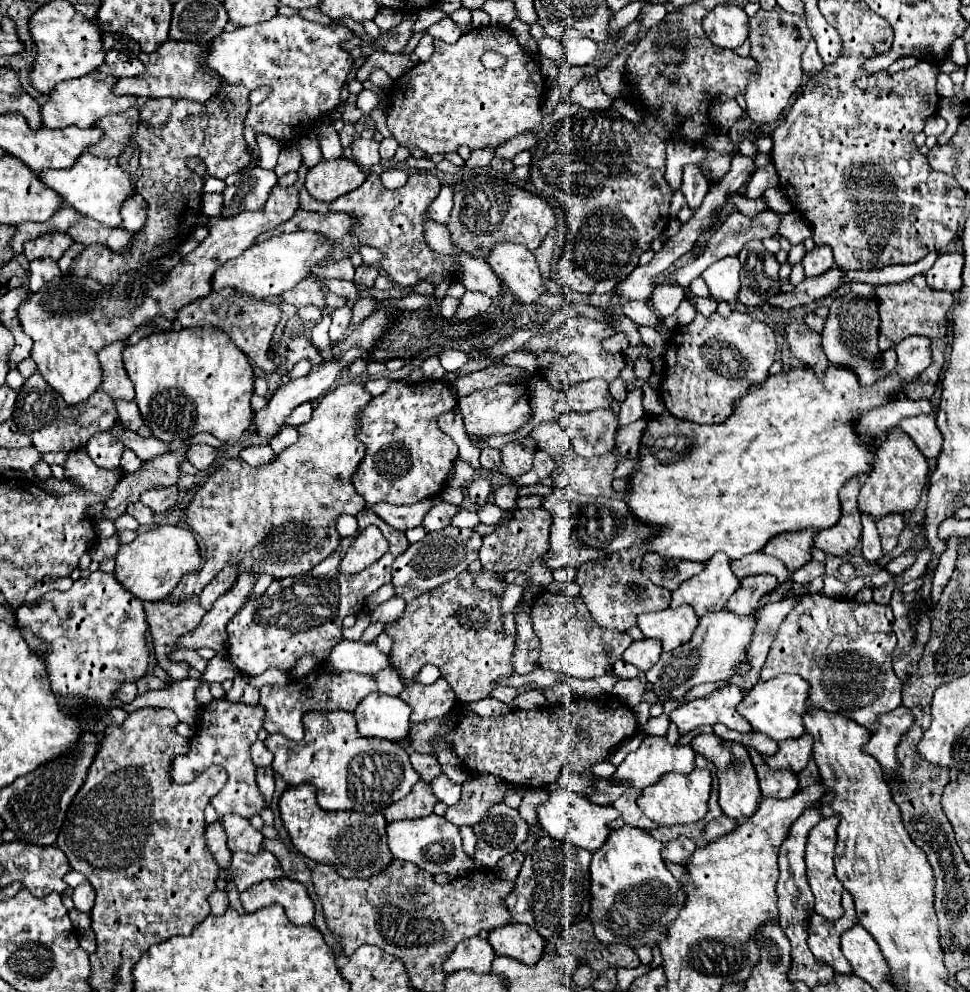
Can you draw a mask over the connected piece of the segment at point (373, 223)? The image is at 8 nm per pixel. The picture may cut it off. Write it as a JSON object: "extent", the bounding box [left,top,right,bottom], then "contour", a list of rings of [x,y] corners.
{"extent":[301,173,459,287],"contour":[[[371,173],[361,187],[357,187],[355,191],[339,197],[339,201],[333,201],[331,205],[327,203],[319,203],[315,201],[305,187],[301,187],[301,209],[307,211],[345,211],[349,215],[353,215],[357,219],[357,225],[353,229],[353,235],[357,235],[361,245],[369,245],[375,247],[383,253],[381,259],[381,269],[385,271],[385,275],[389,275],[395,283],[409,287],[409,285],[417,285],[419,281],[429,281],[433,285],[441,283],[441,275],[443,273],[451,273],[453,277],[459,273],[459,265],[455,261],[455,257],[451,255],[439,255],[435,253],[423,237],[423,223],[427,221],[425,217],[425,209],[427,205],[435,199],[437,195],[437,179],[429,175],[429,173],[415,173],[409,175],[407,183],[401,189],[385,189],[381,185],[381,179],[377,173]]]}

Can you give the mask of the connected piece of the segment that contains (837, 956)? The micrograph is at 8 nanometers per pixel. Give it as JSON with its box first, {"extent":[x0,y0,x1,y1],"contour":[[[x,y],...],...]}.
{"extent":[809,891,857,975],"contour":[[[847,891],[843,893],[843,909],[845,909],[845,915],[835,923],[829,923],[819,915],[811,917],[811,923],[809,923],[809,947],[811,947],[811,953],[817,957],[819,963],[833,967],[833,971],[839,973],[839,975],[851,975],[853,969],[851,969],[849,961],[843,957],[843,953],[841,953],[841,935],[847,929],[857,925],[853,899],[851,899],[851,895]]]}

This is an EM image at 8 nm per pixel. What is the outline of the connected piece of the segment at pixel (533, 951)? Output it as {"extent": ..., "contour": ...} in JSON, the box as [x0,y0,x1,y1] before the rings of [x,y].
{"extent":[489,923,545,965],"contour":[[[513,923],[507,927],[497,927],[489,933],[489,943],[501,957],[517,959],[525,965],[535,965],[543,955],[545,941],[529,925]]]}

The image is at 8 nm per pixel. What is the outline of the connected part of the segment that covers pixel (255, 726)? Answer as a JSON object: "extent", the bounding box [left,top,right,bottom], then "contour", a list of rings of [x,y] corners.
{"extent":[171,699,265,819],"contour":[[[217,699],[205,709],[201,709],[201,717],[197,723],[195,737],[189,739],[189,751],[181,757],[175,757],[171,763],[171,781],[177,785],[185,785],[187,781],[195,779],[199,773],[203,773],[211,765],[219,765],[229,773],[229,781],[223,785],[223,789],[211,799],[211,805],[215,807],[217,815],[223,817],[227,813],[237,813],[245,819],[251,819],[253,815],[261,813],[265,807],[265,799],[259,793],[259,787],[255,783],[255,765],[251,761],[251,745],[257,741],[257,733],[263,727],[263,707],[261,705],[243,705],[243,703],[229,703],[227,699]]]}

